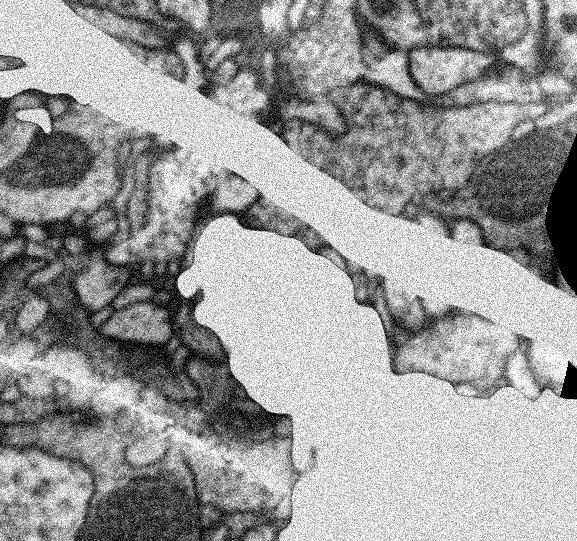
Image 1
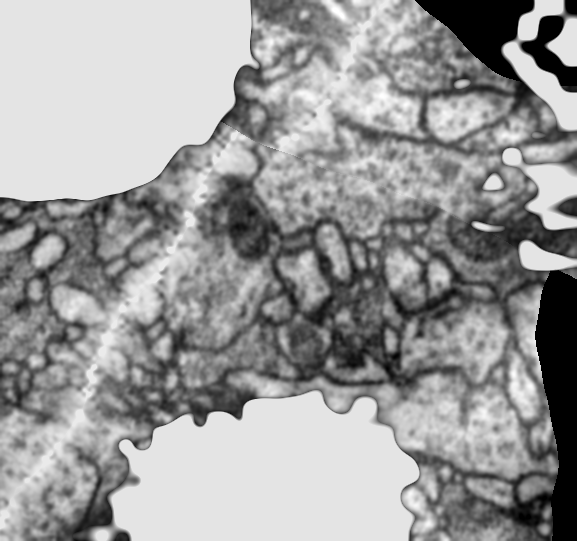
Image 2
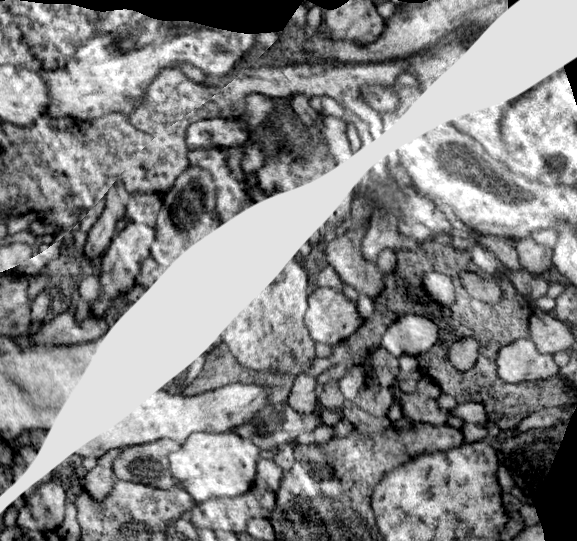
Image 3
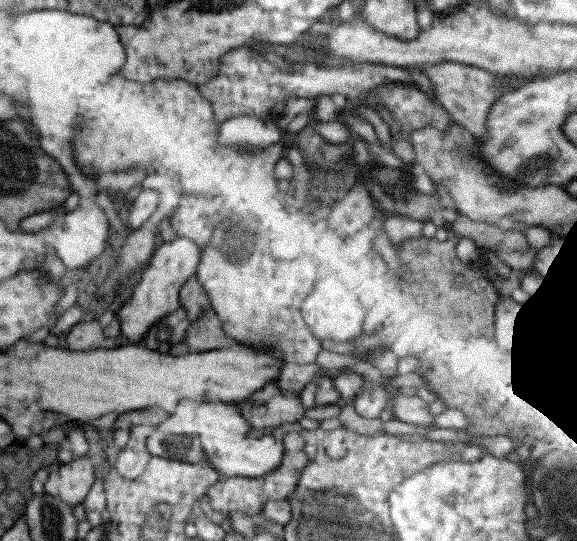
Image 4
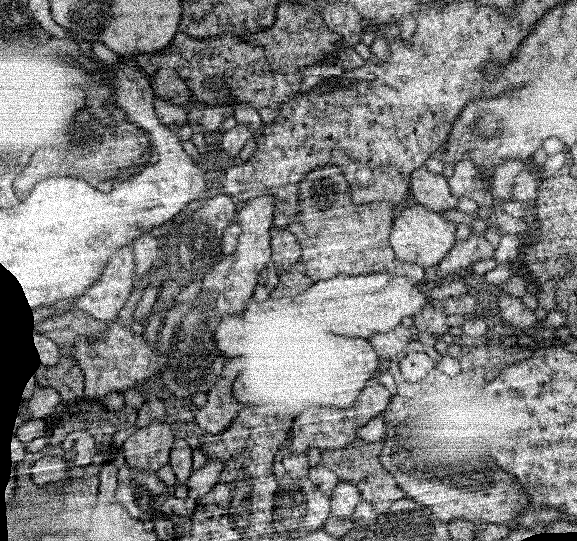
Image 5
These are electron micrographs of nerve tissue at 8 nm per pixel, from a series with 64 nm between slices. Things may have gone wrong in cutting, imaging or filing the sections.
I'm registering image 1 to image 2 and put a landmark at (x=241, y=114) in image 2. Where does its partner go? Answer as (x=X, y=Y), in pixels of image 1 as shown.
(x=252, y=76)

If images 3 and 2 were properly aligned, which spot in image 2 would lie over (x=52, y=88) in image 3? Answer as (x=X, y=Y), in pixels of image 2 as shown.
(x=411, y=112)

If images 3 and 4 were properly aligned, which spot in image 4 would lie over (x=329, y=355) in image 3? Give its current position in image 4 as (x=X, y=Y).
(x=331, y=349)

